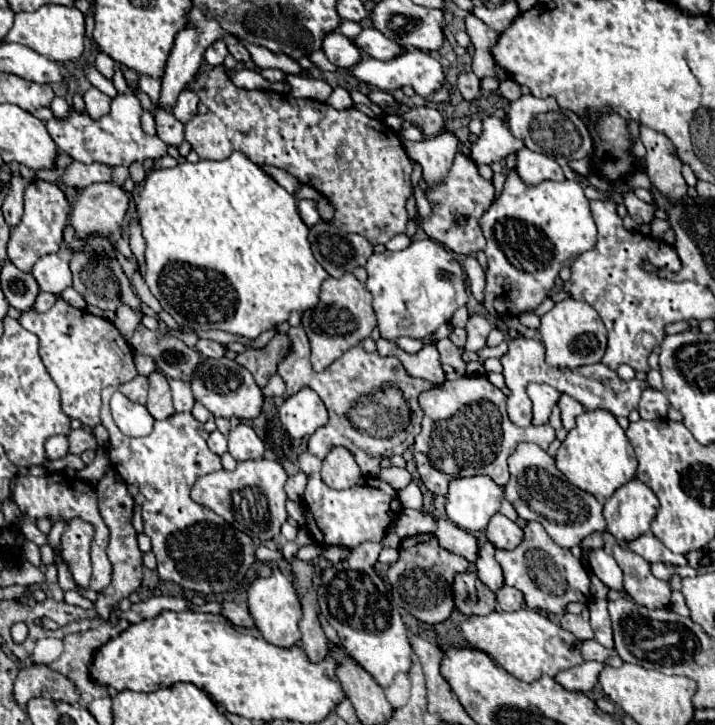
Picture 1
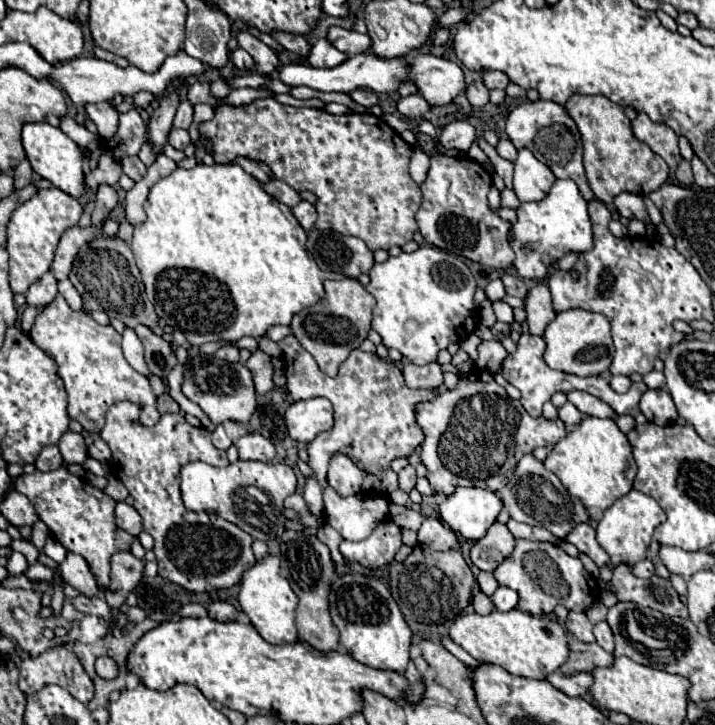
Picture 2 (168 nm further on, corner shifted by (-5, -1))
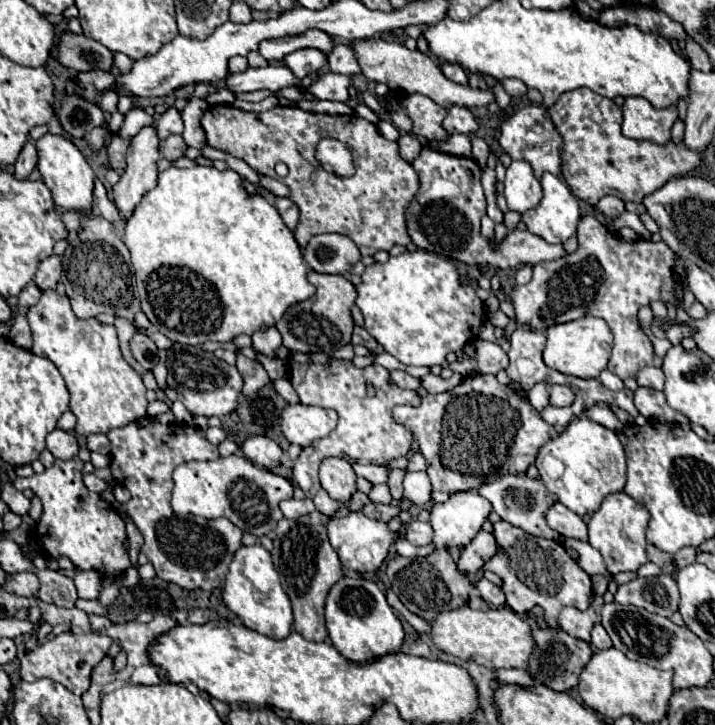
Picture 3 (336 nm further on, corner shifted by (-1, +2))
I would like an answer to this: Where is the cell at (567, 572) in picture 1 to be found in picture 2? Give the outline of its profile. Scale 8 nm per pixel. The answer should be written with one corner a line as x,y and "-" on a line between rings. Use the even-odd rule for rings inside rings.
515,538
515,550
493,570
493,576
501,586
515,590
519,594
517,608
533,616
551,614
557,604
563,604
567,610
585,612
599,596
597,582
583,568
581,560
571,558
563,548
551,542

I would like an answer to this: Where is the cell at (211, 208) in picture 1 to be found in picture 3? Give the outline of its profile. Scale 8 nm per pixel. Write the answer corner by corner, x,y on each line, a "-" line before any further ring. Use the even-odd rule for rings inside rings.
171,165
167,171
161,171
157,187
153,187
143,195
143,201
135,207
133,215
125,221
123,241
131,251
131,263
135,267
135,283
137,283
143,313
163,335
167,335
171,341
177,343
185,343
185,345
201,345
205,341
227,343
239,333
253,335
255,331
261,329
261,325
275,325
283,317
287,307
299,301
307,301
315,295
315,287
307,281
307,267
301,255
301,247
293,237
293,231
287,229
287,225
283,225
279,211
263,195
247,195
247,191
241,185
241,175
235,173
233,169
225,169
225,171
219,171
215,167
179,169

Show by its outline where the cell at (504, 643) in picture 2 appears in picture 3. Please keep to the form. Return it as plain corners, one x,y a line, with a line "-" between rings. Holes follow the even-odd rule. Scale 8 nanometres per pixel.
461,607
455,611
441,613
433,623
433,643
437,649
455,655
459,659
475,661
487,669
527,669
527,661
535,651
535,639
531,637
531,627
513,609
499,607
487,611
473,611

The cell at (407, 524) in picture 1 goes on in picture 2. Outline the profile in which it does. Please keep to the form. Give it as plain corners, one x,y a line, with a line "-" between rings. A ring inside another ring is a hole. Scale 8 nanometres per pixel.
383,520
375,526
369,538
351,542
341,540
339,550
347,560
355,560
367,568
385,568
399,552
401,532
393,520

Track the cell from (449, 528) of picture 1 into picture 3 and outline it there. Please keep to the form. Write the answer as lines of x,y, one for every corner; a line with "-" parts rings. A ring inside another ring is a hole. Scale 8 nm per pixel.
411,521
409,525
405,525
405,537
413,543
413,545
429,545
431,537
433,537
433,529
429,523
423,521

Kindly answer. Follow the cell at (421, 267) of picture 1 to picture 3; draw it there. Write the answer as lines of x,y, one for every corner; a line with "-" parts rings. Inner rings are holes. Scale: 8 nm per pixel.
425,249
407,251
397,257
389,257
387,263
373,263
363,271
363,283
357,287
355,305
365,317
365,329
385,347
387,353
397,357
405,365
441,365
445,355
451,351
461,351
465,343
477,339
479,327
487,317
483,301
475,295
471,285
461,285
461,277
453,261
439,257
437,253
427,253

